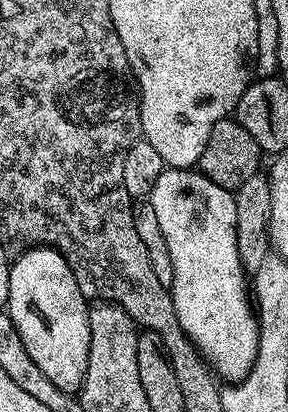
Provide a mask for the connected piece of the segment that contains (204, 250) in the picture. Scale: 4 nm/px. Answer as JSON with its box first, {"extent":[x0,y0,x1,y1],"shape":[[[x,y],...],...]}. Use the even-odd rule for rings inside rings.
{"extent":[148,167,258,383],"shape":[[[169,167],[163,168],[160,179],[156,179],[156,187],[150,192],[148,198],[156,211],[156,220],[160,223],[160,231],[164,231],[164,243],[168,243],[168,251],[172,255],[174,278],[169,286],[169,291],[170,296],[174,298],[176,319],[180,319],[180,327],[184,327],[184,331],[192,339],[194,346],[206,358],[211,370],[226,383],[237,383],[247,377],[252,371],[254,360],[258,354],[258,319],[256,310],[252,304],[252,293],[248,288],[248,274],[242,268],[241,259],[239,259],[237,253],[236,203],[234,202],[234,198],[235,194],[231,190],[212,183],[212,179],[208,179],[203,173],[199,173],[194,169],[171,169]]]}

